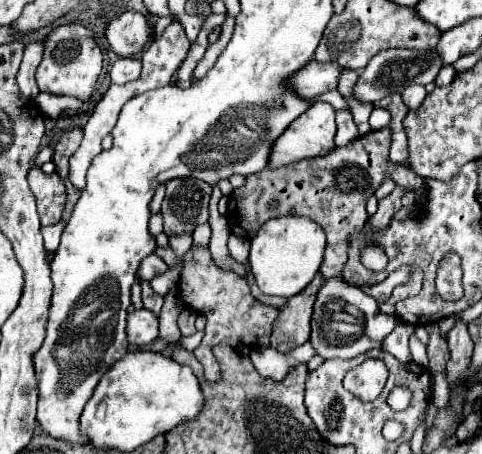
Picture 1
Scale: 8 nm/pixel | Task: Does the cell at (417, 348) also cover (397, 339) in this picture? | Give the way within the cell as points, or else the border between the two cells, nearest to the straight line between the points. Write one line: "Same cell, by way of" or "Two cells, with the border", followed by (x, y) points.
Two cells, with the border (412, 362), (412, 355), (409, 347), (409, 339), (410, 336), (413, 335)

